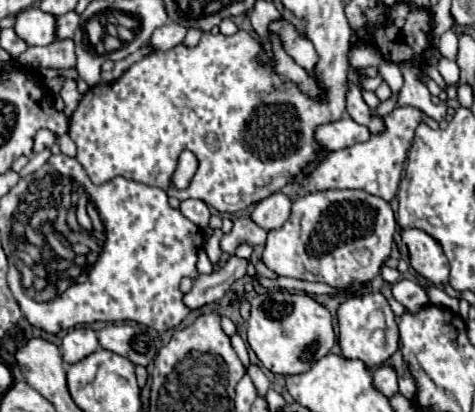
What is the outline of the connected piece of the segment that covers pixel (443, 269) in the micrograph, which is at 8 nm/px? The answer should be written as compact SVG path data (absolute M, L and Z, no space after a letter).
M403 230L403 242L409 248L409 264L415 268L417 274L427 278L435 286L441 286L449 280L449 262L445 254L441 254L441 246L437 246L437 242L429 238L429 234L425 234L423 230Z

